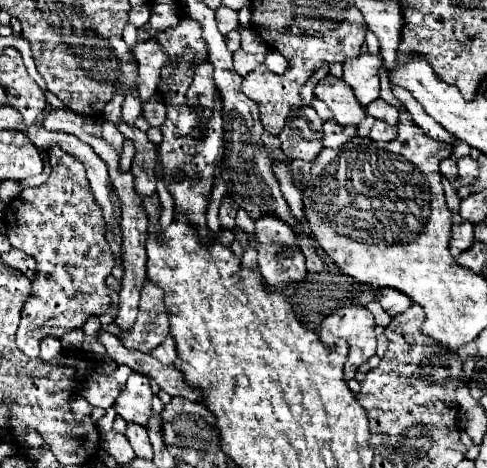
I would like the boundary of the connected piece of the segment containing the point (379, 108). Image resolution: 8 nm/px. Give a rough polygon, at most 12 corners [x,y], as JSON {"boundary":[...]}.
{"boundary":[[381,98],[366,106],[376,120],[398,126],[398,110]]}

